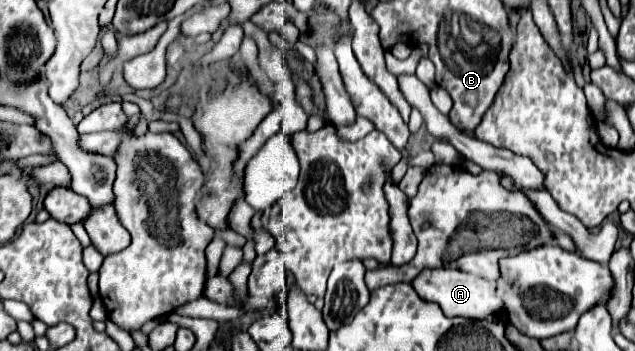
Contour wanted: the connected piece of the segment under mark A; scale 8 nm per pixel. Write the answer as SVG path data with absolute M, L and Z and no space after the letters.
M435 268L435 270L423 270L413 282L413 288L417 294L427 302L437 302L445 316L463 316L463 318L475 318L485 320L495 314L503 314L503 294L499 294L499 288L495 282L487 282L485 278L479 278L475 274L467 274L461 270L449 270L449 268Z

